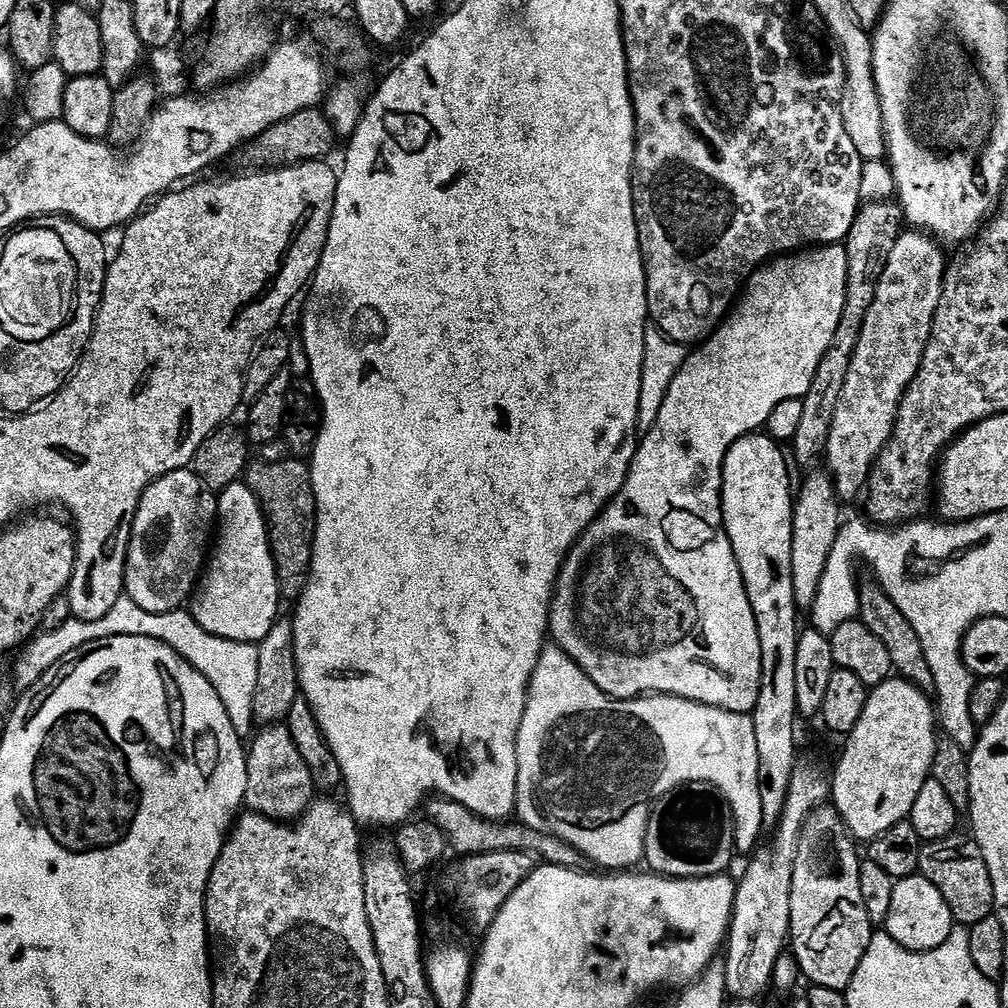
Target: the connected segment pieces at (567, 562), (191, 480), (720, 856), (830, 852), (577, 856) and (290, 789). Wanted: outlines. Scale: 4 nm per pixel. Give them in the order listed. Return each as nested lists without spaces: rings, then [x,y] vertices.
[[[843,243],[809,246],[791,254],[775,257],[767,261],[763,266],[757,268],[756,271],[748,277],[742,289],[742,295],[739,297],[738,303],[735,307],[731,309],[726,322],[721,323],[720,327],[695,349],[697,352],[694,353],[693,356],[691,353],[691,355],[685,359],[684,365],[678,370],[678,374],[674,378],[674,382],[670,382],[670,390],[662,402],[662,410],[658,410],[658,418],[654,422],[654,426],[649,432],[643,433],[642,439],[637,443],[636,456],[632,459],[632,465],[630,466],[628,477],[622,486],[622,490],[608,503],[607,508],[596,517],[596,521],[585,530],[584,535],[579,536],[578,539],[576,539],[576,545],[570,549],[568,557],[564,559],[564,565],[560,567],[560,577],[556,580],[556,591],[552,593],[552,614],[550,617],[551,639],[554,641],[555,647],[560,648],[569,658],[571,658],[572,661],[575,662],[575,664],[580,665],[583,672],[585,672],[585,674],[587,674],[587,676],[594,682],[594,686],[598,686],[598,690],[602,690],[608,696],[613,696],[616,700],[634,700],[637,696],[659,694],[661,696],[681,696],[682,698],[693,700],[699,704],[709,704],[715,708],[721,708],[726,712],[742,712],[748,714],[755,709],[756,703],[758,702],[758,694],[760,693],[760,679],[762,678],[762,646],[760,645],[760,639],[758,638],[758,626],[756,625],[756,619],[754,618],[754,610],[750,606],[750,598],[746,594],[744,579],[740,573],[740,567],[736,561],[736,555],[732,549],[730,538],[724,529],[724,511],[720,509],[720,483],[722,482],[722,474],[724,473],[724,459],[730,450],[730,446],[734,446],[734,442],[738,442],[743,436],[750,436],[759,433],[761,429],[767,425],[770,413],[774,411],[774,406],[778,406],[778,402],[799,400],[806,394],[806,390],[810,390],[810,382],[814,382],[814,374],[818,370],[818,362],[822,362],[822,358],[826,354],[828,347],[834,342],[834,334],[842,322],[842,310],[846,306],[847,297],[848,250]]]
[[[188,468],[158,478],[144,491],[134,514],[124,567],[124,591],[142,610],[174,612],[185,607],[206,567],[206,553],[217,523],[216,502],[217,497]]]
[[[679,784],[652,807],[644,839],[644,860],[653,873],[677,880],[718,876],[731,869],[735,855],[736,819],[728,799],[713,784]]]
[[[825,806],[817,808],[812,813],[812,817],[802,830],[802,838],[798,842],[798,858],[792,867],[792,889],[790,890],[790,952],[795,956],[796,964],[800,967],[803,979],[812,986],[826,986],[830,990],[838,990],[844,992],[850,986],[850,982],[854,978],[854,974],[858,970],[858,962],[862,962],[862,958],[866,954],[866,950],[870,946],[874,935],[874,926],[870,922],[870,918],[866,914],[866,902],[862,902],[862,885],[858,882],[858,874],[860,873],[861,853],[856,853],[858,847],[857,841],[854,839],[848,827],[845,826],[844,820],[840,816],[840,812],[835,806]]]
[[[447,798],[429,799],[427,807],[427,819],[434,826],[438,826],[438,830],[442,830],[451,851],[453,848],[454,851],[460,852],[461,857],[481,856],[491,852],[528,852],[537,861],[553,864],[559,868],[584,870],[589,867],[588,857],[581,854],[577,848],[570,846],[562,838],[528,828],[525,824],[488,820],[485,816],[479,816],[478,813],[470,811],[466,806]]]
[[[287,723],[261,727],[252,742],[252,748],[250,744],[246,752],[248,769],[244,804],[247,811],[267,816],[270,820],[295,821],[308,811],[308,805],[314,799],[314,785],[310,778],[310,766],[306,766],[306,758],[298,754],[298,746],[294,746],[294,738],[290,738]]]

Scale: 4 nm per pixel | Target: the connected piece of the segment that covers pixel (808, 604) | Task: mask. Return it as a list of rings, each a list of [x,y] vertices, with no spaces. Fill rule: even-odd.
[[[812,470],[805,476],[808,477],[801,490],[799,487],[792,510],[792,577],[796,607],[800,610],[811,609],[818,598],[822,574],[826,574],[826,562],[830,562],[830,550],[834,550],[834,542],[842,527],[842,501],[836,494],[831,475],[824,470]]]

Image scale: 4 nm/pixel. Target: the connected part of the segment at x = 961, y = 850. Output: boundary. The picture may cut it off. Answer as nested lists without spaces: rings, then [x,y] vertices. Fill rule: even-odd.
[[[949,838],[925,843],[920,849],[919,875],[925,876],[927,880],[934,882],[934,886],[938,886],[957,925],[971,926],[995,913],[994,882],[990,882],[990,870],[980,856],[980,847],[968,838],[961,844],[955,844],[954,841],[955,839]]]

